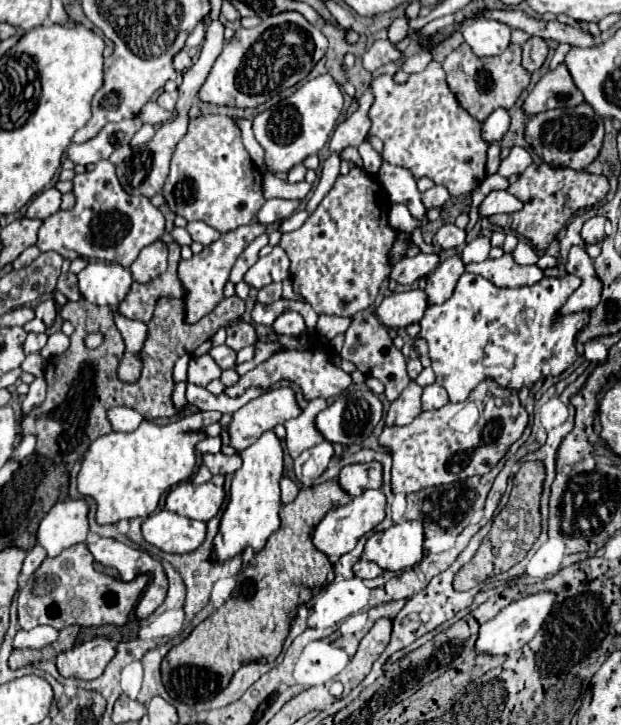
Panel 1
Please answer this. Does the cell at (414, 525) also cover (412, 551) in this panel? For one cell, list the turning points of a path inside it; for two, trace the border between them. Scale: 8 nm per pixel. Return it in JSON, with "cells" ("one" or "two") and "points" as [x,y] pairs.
{"cells":"one","points":[[412,538]]}

